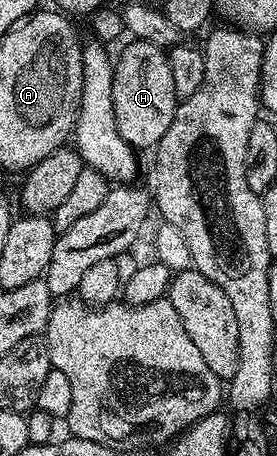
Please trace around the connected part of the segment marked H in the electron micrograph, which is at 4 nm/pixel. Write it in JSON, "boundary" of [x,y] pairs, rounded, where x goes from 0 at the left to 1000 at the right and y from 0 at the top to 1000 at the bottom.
{"boundary":[[[487,86],[422,121],[412,143],[408,243],[437,300],[491,327],[570,322],[625,265],[639,232],[603,112],[520,86]]]}

